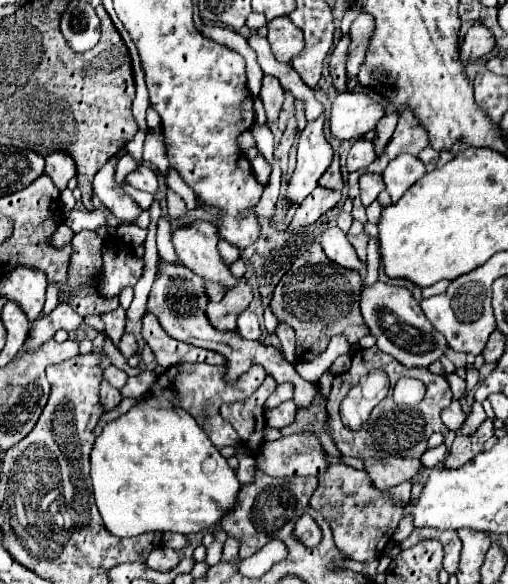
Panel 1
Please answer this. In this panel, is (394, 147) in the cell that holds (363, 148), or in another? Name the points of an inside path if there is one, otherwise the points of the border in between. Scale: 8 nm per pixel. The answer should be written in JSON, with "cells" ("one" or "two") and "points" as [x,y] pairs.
{"cells":"two","points":[[364,172],[364,170],[370,164],[372,164],[372,162],[374,162],[374,160],[377,158],[377,155]]}

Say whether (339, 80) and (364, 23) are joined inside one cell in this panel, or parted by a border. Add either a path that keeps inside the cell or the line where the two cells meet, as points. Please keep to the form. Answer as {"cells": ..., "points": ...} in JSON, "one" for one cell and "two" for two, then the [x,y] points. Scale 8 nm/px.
{"cells":"two","points":[[349,32],[351,36],[351,44],[349,45],[348,61],[346,62],[346,72],[347,77],[349,79]]}

